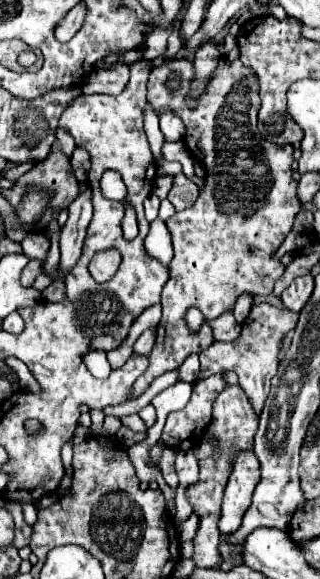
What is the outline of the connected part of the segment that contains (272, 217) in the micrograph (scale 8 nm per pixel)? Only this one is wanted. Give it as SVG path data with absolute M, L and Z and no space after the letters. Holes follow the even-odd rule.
M166 59L160 67L154 67L148 79L148 103L152 109L160 115L164 107L170 107L174 115L178 115L186 125L186 137L184 143L190 149L192 155L198 155L198 159L206 167L206 187L200 191L198 201L194 207L176 213L172 219L166 221L168 229L172 231L172 243L174 243L174 259L170 261L170 281L166 281L162 289L162 319L158 325L158 337L154 343L154 349L150 353L150 367L148 371L134 381L130 387L128 399L140 397L150 383L176 367L182 365L182 361L190 353L204 351L214 339L210 331L210 321L216 319L222 311L232 309L238 295L242 295L248 289L264 289L264 295L270 295L274 289L274 283L284 273L284 265L278 259L272 259L272 253L280 247L284 237L292 229L292 221L296 213L300 211L300 201L296 197L298 183L292 179L292 161L294 161L294 147L292 145L272 145L262 143L256 129L256 115L260 109L260 95L258 95L258 77L254 77L254 71L250 67L244 67L242 61L228 61L220 59L214 77L210 77L210 85L206 85L206 93L202 97L196 97L196 105L188 107L186 97L190 93L190 81L194 77L192 61L188 59ZM170 71L180 71L184 83L178 93L170 93L164 87L164 81ZM190 307L198 307L204 315L204 323L200 331L188 331L184 325L184 315Z

